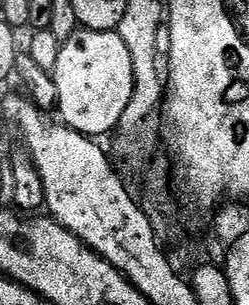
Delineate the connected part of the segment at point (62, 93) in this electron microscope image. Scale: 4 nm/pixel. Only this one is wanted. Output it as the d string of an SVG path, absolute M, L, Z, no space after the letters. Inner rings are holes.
M80 27L62 43L53 78L58 96L57 116L77 133L102 139L105 133L118 129L128 107L128 99L132 99L134 72L126 39L116 31L94 31Z

